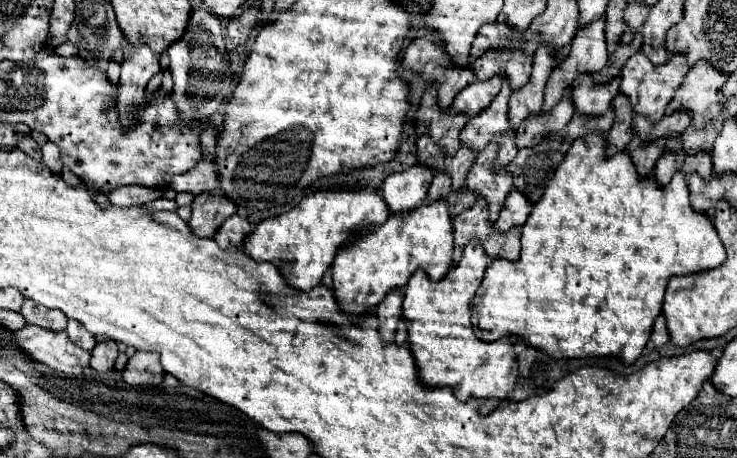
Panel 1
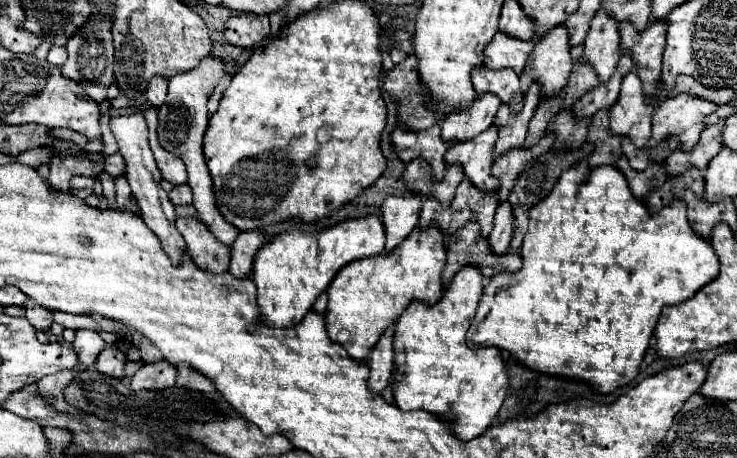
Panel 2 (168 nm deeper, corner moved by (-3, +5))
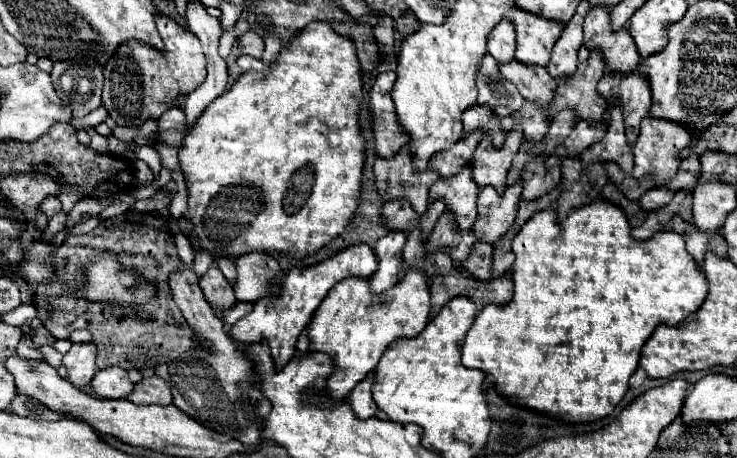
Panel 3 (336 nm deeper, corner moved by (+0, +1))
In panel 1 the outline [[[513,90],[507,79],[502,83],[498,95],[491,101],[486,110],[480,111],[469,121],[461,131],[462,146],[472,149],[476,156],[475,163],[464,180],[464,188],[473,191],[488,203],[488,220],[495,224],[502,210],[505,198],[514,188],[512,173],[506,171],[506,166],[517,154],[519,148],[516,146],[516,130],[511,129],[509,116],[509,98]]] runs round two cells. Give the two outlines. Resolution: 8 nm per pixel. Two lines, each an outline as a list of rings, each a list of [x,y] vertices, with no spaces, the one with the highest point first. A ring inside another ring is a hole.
[[[505,79],[490,106],[474,117],[469,117],[460,136],[462,146],[469,147],[477,155],[489,143],[499,143],[497,168],[506,168],[519,150],[516,146],[516,130],[511,129],[509,116],[509,98],[512,92],[510,82]]]
[[[492,142],[479,152],[475,163],[464,180],[464,188],[473,191],[488,203],[488,220],[495,224],[505,198],[514,188],[512,173],[506,168],[497,168],[499,143]]]

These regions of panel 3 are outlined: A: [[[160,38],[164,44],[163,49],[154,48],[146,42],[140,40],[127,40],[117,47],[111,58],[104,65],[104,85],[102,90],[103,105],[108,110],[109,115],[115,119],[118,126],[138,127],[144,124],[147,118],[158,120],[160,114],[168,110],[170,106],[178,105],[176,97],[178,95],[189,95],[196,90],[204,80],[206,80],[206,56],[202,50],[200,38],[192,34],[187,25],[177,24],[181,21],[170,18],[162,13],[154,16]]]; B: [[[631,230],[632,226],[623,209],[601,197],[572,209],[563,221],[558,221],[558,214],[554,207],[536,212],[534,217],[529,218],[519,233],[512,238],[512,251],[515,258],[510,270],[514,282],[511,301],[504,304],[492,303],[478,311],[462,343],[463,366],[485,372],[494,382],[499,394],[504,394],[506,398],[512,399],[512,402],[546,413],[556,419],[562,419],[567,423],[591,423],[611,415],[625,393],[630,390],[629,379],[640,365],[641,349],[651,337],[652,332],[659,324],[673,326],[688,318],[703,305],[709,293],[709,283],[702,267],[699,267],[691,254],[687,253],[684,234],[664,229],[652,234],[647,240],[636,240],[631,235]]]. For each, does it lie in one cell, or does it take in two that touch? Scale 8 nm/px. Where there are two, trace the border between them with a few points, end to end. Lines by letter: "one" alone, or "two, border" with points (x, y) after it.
A: one
B: one

